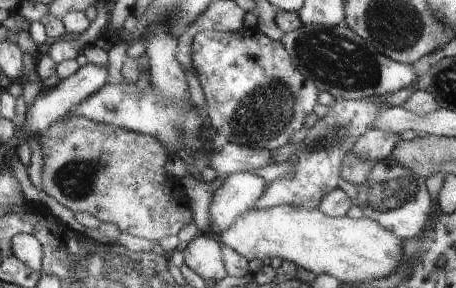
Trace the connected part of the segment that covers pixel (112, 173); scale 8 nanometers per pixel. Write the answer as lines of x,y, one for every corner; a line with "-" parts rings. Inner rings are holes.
77,116
54,121
41,136
41,148
45,193
74,214
88,213
101,222
116,224
122,232
155,242
163,236
177,235
181,222
185,226
194,220
181,179
169,176
165,170
170,156
156,137

